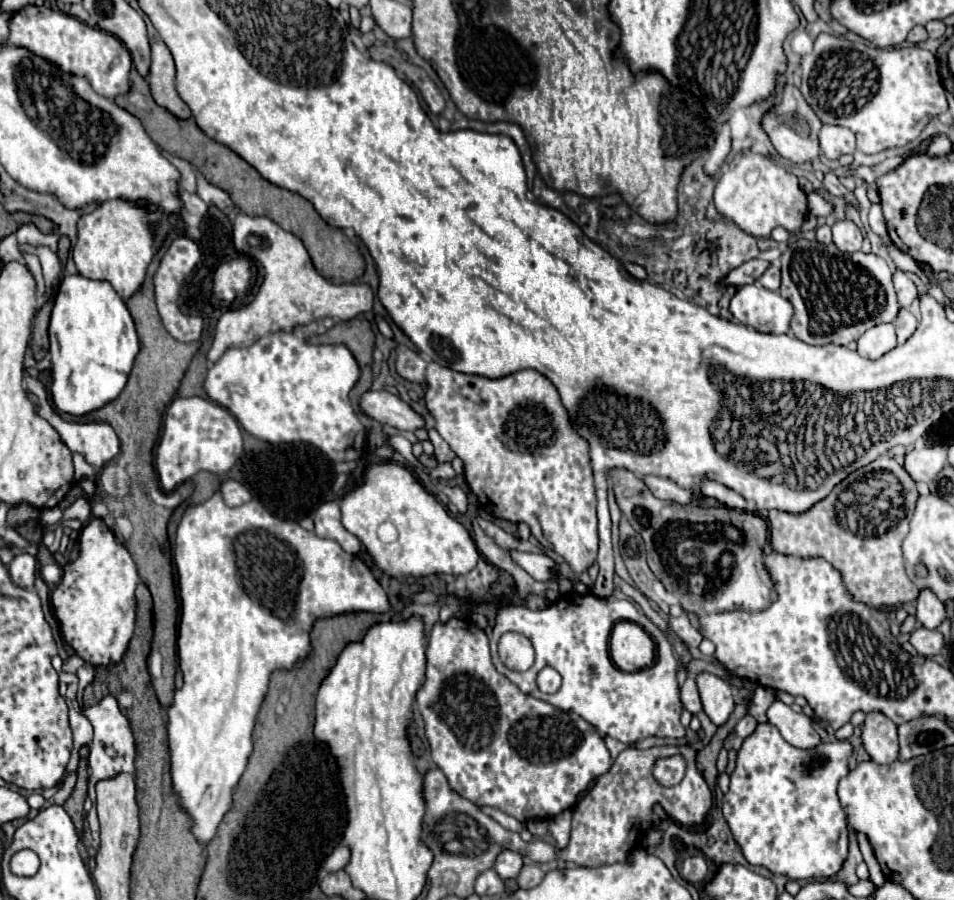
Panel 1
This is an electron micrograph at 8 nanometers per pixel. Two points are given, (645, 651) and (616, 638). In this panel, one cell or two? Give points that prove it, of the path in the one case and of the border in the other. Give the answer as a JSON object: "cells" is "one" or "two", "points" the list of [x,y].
{"cells":"one","points":[[622,650]]}

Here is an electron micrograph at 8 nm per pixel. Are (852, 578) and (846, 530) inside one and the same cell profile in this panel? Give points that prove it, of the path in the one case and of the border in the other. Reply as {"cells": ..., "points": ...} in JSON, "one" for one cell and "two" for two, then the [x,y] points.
{"cells":"one","points":[[845,554]]}

